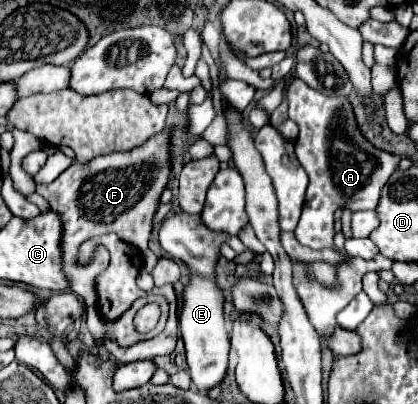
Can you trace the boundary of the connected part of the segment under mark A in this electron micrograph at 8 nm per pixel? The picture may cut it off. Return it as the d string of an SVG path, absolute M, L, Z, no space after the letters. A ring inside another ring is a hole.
M294 79L288 89L288 117L300 127L296 139L296 157L310 177L306 207L312 205L312 201L322 211L328 207L328 221L326 215L322 215L322 221L298 221L294 235L302 245L312 249L332 247L334 211L338 207L348 207L350 211L374 209L380 199L380 191L388 177L396 171L400 157L372 147L360 135L354 121L354 111L346 97L326 97L300 79Z

